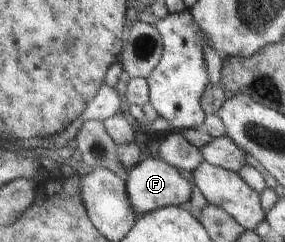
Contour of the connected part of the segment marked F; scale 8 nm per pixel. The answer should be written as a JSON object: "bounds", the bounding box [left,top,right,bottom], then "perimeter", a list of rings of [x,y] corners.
{"bounds":[127,158,195,215],"perimeter":[[[147,158],[147,160],[141,162],[131,170],[130,180],[127,182],[129,196],[135,204],[135,210],[143,215],[191,202],[193,200],[193,186],[195,184],[187,176],[183,176],[183,172],[179,168],[159,158]]]}

